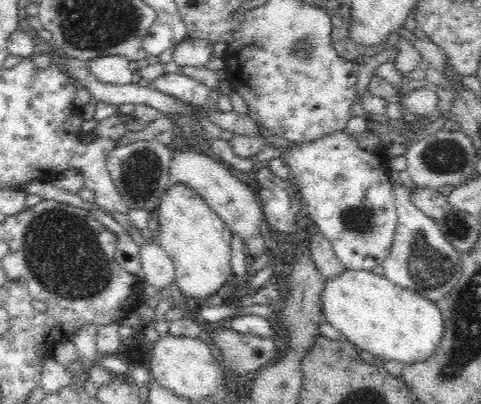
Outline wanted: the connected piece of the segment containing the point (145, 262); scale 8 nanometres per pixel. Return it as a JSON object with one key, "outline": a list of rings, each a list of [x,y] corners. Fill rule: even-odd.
{"outline":[[[146,239],[145,245],[140,248],[144,280],[150,282],[158,292],[174,286],[176,273],[173,262],[158,241],[152,243],[150,239]]]}

